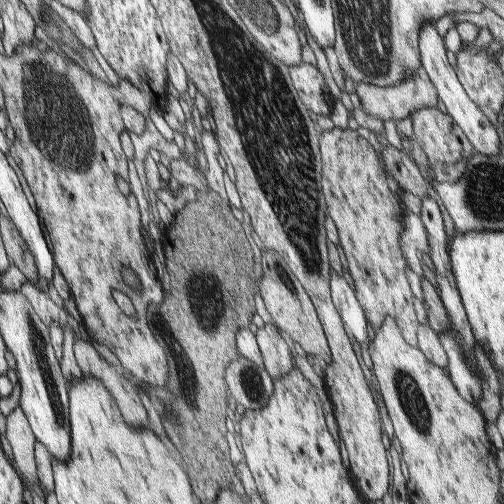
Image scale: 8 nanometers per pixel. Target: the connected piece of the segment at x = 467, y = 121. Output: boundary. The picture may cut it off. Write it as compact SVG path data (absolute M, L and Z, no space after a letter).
M425 22L421 25L418 32L418 50L420 56L420 65L423 67L429 78L429 82L435 88L437 98L443 102L447 114L453 119L453 122L459 126L461 132L465 134L467 140L473 146L473 149L485 156L497 156L499 154L499 140L494 126L489 124L485 114L469 100L461 84L457 80L455 71L449 65L446 56L446 49L443 46L443 39L437 34L435 26L431 22Z

